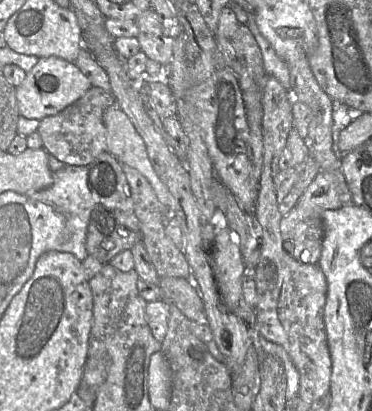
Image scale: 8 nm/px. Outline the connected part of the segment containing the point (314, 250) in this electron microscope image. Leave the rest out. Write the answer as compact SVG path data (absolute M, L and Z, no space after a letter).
M319 171L306 187L294 208L287 215L282 216L280 220L283 249L300 263L317 265L324 234L321 215L326 210L334 210L341 207L342 204L334 176L329 172Z

